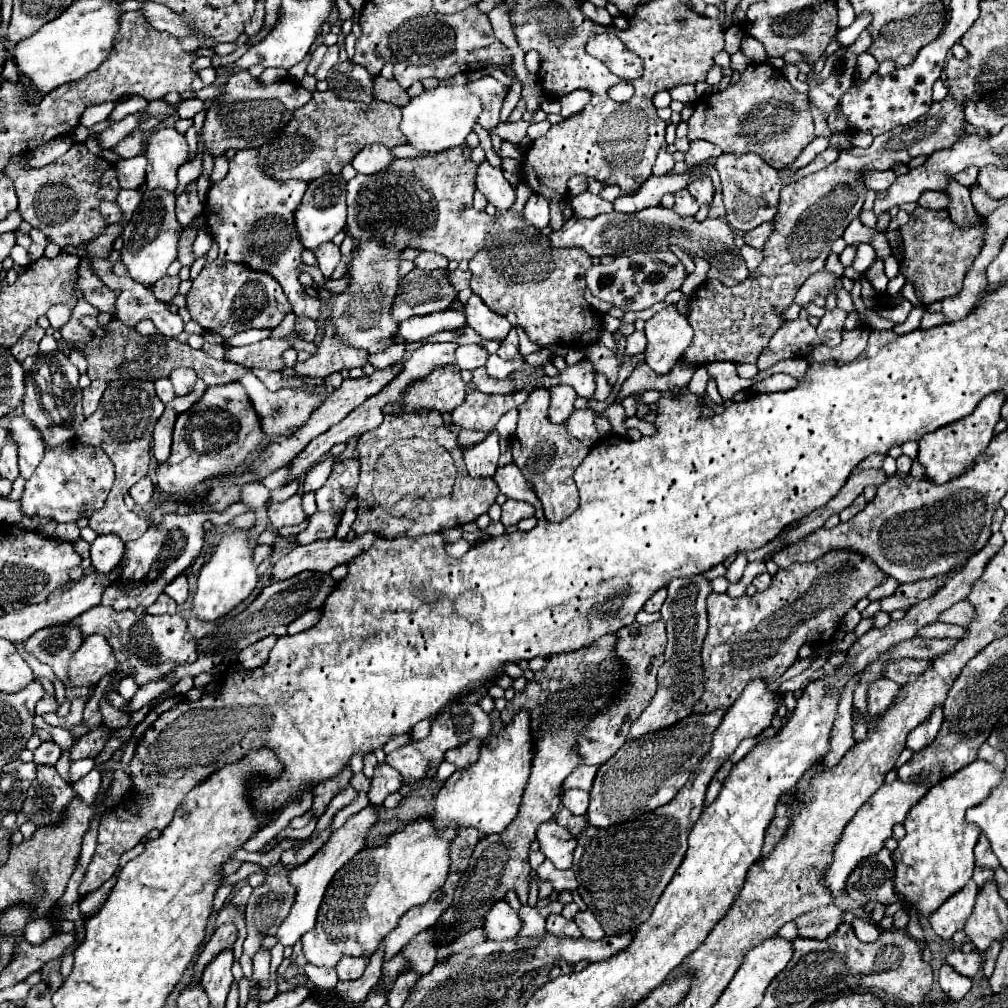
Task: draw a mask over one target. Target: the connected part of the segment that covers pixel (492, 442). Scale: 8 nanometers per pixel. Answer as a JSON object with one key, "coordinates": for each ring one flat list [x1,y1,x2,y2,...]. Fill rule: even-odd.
{"coordinates":[[492,431,484,441,464,451,464,461,470,477,492,477,498,469,498,433]]}

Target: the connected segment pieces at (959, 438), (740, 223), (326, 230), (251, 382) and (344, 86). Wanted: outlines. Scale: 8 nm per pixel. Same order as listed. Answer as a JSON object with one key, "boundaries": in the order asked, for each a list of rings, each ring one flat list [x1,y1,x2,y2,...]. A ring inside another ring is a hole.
{"boundaries":[[[994,393,992,397,986,397,976,405,972,411,972,417,964,417,964,421,956,421,956,425,944,425,944,429,938,429,936,433,928,433,924,441,920,441,918,459,924,465,924,473,934,483,946,483,966,471,966,467,988,447,990,439,994,437,994,427,1000,421,1000,407,1004,405,1006,397,1004,393]],[[724,153,716,161,716,171,722,181,722,199,726,207,726,221,734,231,750,231,762,223,768,223,774,219,778,211,778,199,782,181,778,177,778,171,772,169,764,159,760,159,756,153,746,155,732,155]],[[324,175,316,181,310,181,300,205,296,207,294,221,300,241,306,249,314,251,320,243,332,241,332,237,346,225,346,181,340,175]],[[252,373,244,375,240,381,248,393,248,397,252,399,252,405,256,407,256,413,262,417,262,431,266,433,264,445,270,445,280,433,290,435,294,429,298,429,310,415,312,411,320,405,320,399,316,393,306,393,306,391,292,391,292,389,280,389,280,391,268,391,262,381,258,377,254,377]],[[338,61,328,71,326,81,328,81,328,87,338,97,362,101,362,103,368,103,374,99,374,95,372,95,374,75,370,75,364,67,352,63,352,61]]]}

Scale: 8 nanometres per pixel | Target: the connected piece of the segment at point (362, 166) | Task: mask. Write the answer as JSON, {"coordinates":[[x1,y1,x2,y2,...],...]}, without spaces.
{"coordinates":[[374,143,374,145,368,145,364,147,352,161,352,167,362,173,362,175,372,175,372,173,378,173,382,169,386,169,388,163,392,163,394,157,390,153,388,147,380,145,380,143]]}

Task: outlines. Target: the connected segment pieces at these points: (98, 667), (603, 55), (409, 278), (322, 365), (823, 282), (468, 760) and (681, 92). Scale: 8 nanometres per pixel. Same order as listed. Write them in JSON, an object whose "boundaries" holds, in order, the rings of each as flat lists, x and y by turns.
{"boundaries":[[[102,635,86,637,68,665,68,701,72,701,74,697,82,697,84,701,88,701,90,687,112,669,116,669,116,659,108,641]],[[603,33,590,38,586,51,602,61,614,75,626,81,638,79,642,75,642,59,630,49,626,49,626,45,613,33]],[[412,269,404,279,400,279,392,317,402,323,416,315,428,315,446,309,456,299,456,291,446,279,446,271,420,271]],[[326,321,326,333,322,337,322,343,318,347,318,353,312,355,306,363,296,363,298,375,310,375,310,377,328,377,334,371,342,371,344,367,354,369,368,363,368,353,364,349,352,349,352,345,344,345,336,337,336,331,332,329,332,321]],[[824,269,818,271,818,273,814,273,814,275,798,289,794,303,798,303,800,307,806,307,816,293,822,295,822,297,826,297,826,295,830,293,830,287,834,285,834,281,836,281,836,277,830,275,830,273,824,271]],[[466,741,464,745,458,745,456,749,450,749,444,755,444,759,448,763,456,765,458,769,464,769,478,759,478,751,480,751,480,741]],[[680,85,680,87,674,87,672,89,672,99,676,101,682,101,682,103,694,103,698,99,696,91,694,91,694,85]]]}

